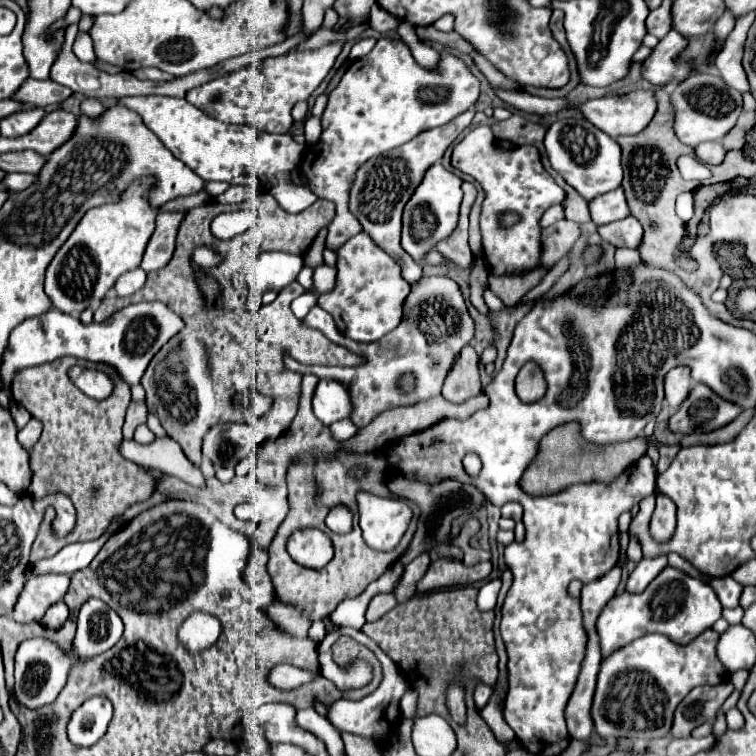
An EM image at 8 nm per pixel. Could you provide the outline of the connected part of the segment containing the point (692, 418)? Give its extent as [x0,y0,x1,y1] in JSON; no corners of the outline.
[669,385,741,433]

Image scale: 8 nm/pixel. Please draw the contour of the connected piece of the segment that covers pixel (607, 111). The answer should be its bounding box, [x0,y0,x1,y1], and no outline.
[577,91,657,137]

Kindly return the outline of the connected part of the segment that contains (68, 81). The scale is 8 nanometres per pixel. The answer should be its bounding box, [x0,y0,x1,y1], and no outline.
[49,23,259,99]

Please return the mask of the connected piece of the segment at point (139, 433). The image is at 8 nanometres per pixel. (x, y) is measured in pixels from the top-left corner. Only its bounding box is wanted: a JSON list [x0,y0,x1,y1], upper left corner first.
[133,425,155,445]

